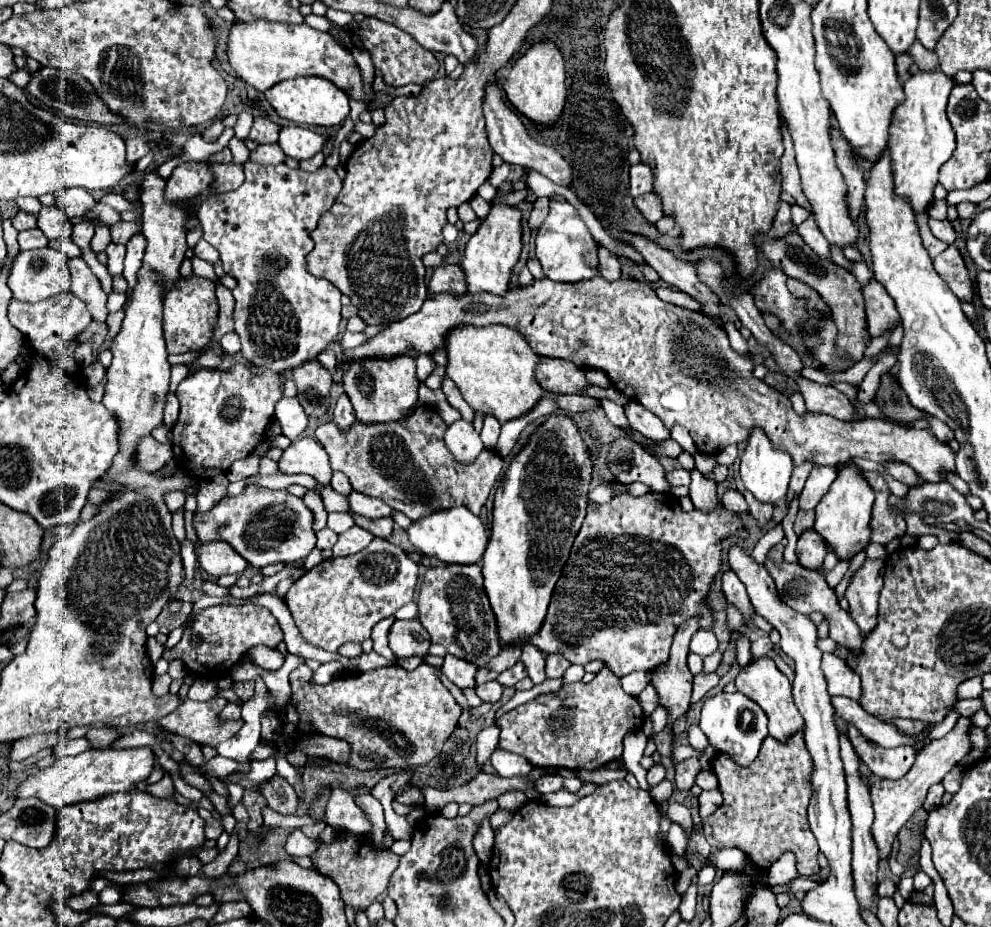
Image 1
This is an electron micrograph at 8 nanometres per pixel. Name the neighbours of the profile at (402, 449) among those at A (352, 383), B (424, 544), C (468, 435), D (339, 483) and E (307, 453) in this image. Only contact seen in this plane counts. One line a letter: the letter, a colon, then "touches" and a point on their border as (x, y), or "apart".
A: touches (386, 422)
B: touches (448, 509)
C: touches (454, 455)
D: touches (346, 476)
E: touches (326, 452)

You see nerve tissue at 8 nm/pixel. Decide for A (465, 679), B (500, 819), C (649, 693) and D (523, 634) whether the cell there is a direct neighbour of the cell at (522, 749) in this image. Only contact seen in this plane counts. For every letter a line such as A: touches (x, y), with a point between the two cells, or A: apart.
A: apart
B: apart
C: touches (640, 705)
D: apart

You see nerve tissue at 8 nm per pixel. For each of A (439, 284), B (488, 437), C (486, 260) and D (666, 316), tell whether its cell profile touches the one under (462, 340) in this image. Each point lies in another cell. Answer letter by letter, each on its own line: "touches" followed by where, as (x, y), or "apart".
A: apart
B: touches (494, 419)
C: apart
D: touches (496, 325)

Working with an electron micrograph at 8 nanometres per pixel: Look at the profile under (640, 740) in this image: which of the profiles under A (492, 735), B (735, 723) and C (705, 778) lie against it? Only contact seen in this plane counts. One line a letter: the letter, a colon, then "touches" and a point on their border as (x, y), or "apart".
A: apart
B: apart
C: apart

